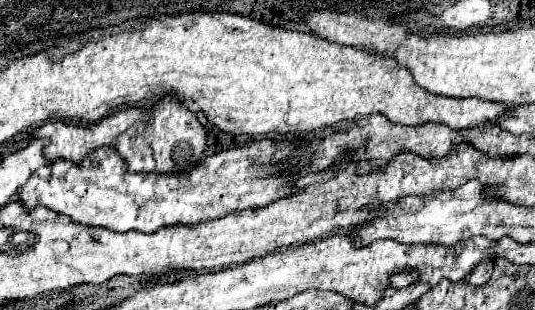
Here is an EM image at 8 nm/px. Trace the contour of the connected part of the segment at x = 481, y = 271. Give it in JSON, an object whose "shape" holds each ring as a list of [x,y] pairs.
{"shape":[[[484,261],[482,265],[478,265],[478,267],[472,271],[472,275],[470,275],[466,281],[468,281],[468,285],[482,287],[482,285],[486,285],[486,281],[490,279],[490,275],[492,275],[492,261]]]}

